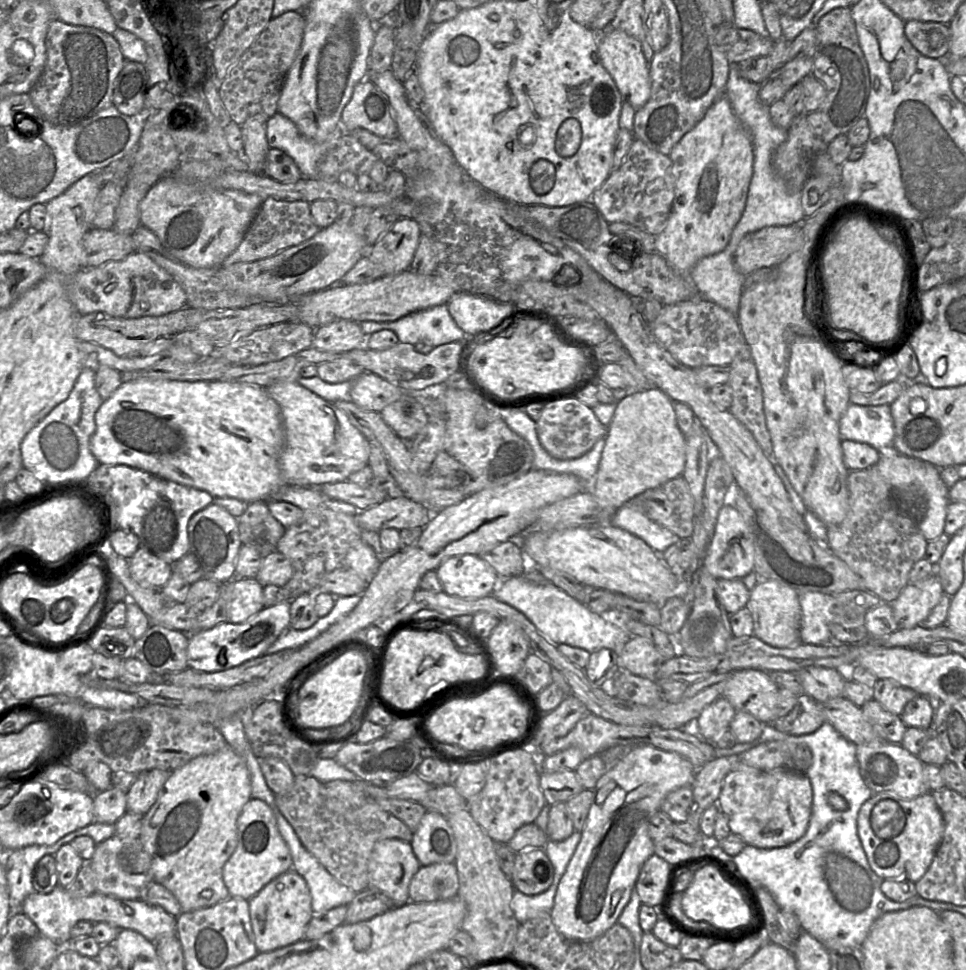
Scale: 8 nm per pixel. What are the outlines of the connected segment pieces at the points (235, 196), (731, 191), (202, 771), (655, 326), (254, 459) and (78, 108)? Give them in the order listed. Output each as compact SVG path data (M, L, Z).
M171 173L158 180L142 199L139 218L140 224L158 237L172 260L194 268L212 268L221 266L224 259L239 246L263 201L259 194L179 182Z
M724 95L668 156L672 162L674 200L665 226L656 236L656 252L678 273L687 275L699 260L723 251L730 242L746 206L753 175L753 142Z
M226 748L212 755L196 757L184 766L174 770L164 784L154 805L143 816L139 839L151 858L152 880L164 886L175 896L181 906L182 913L210 907L230 897L228 889L223 881L223 867L237 847L237 820L244 806L252 799L251 793L251 778L245 762L232 748Z
M703 297L663 305L659 316L650 325L662 346L678 362L692 369L703 366L729 366L747 346L737 317Z
M124 380L97 410L95 424L96 429L90 441L90 450L99 464L126 465L168 481L206 491L214 498L234 498L247 503L269 501L271 494L283 486L279 467L279 456L284 446L280 408L263 387L224 381Z
M53 18L46 34L45 47L44 70L28 93L45 119L57 125L72 126L112 105L115 81L126 61L112 34Z

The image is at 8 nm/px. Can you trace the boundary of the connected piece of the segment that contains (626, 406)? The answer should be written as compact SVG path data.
M656 387L631 393L617 402L610 434L614 434L617 463L608 465L609 471L602 478L601 473L596 473L587 490L603 510L602 520L610 519L626 502L644 491L682 476L686 464L687 439L679 429L674 401Z

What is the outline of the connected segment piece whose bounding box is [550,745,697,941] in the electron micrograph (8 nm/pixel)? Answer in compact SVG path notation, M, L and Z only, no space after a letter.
M652 745L633 747L615 766L607 768L594 790L595 800L581 832L581 840L559 883L550 912L552 922L561 935L570 940L591 941L618 923L643 864L654 854L654 841L649 834L650 817L661 809L670 792L692 786L696 771L684 757Z

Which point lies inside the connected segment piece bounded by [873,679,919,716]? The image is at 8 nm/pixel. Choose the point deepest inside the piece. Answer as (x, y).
(892, 696)

